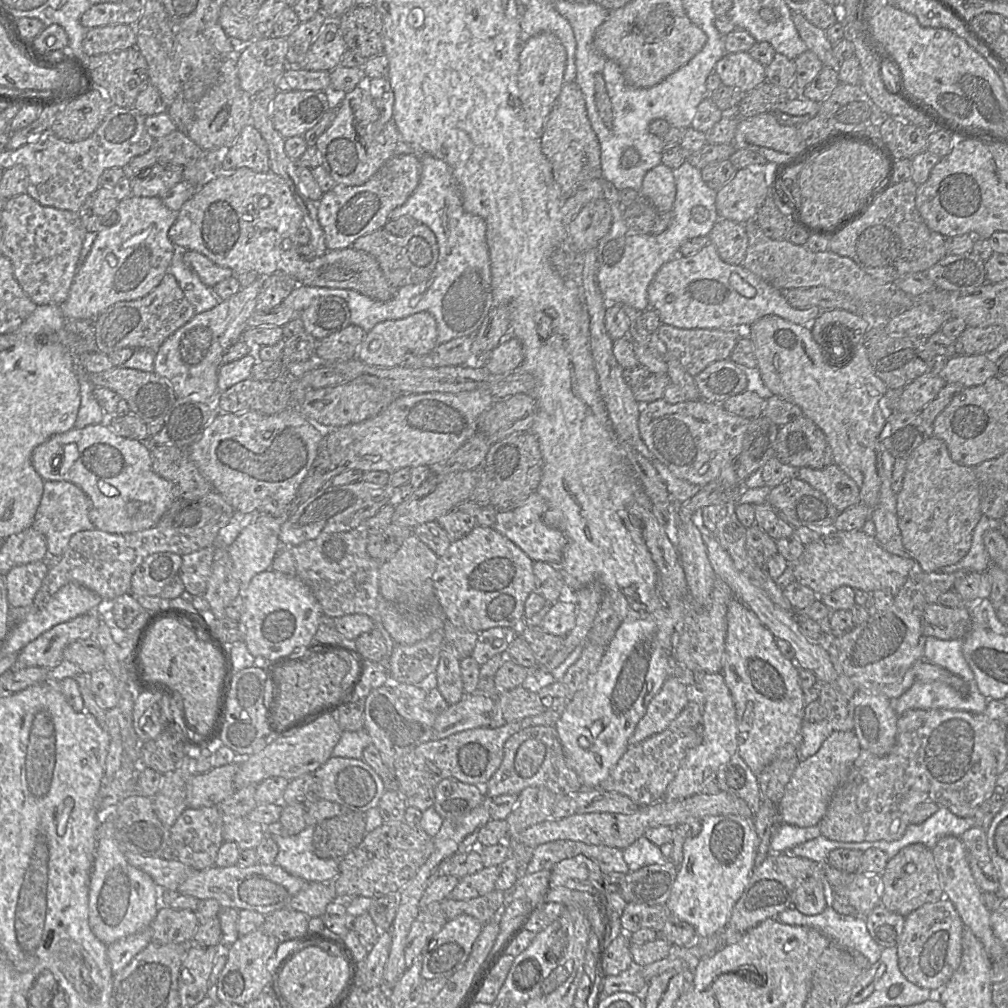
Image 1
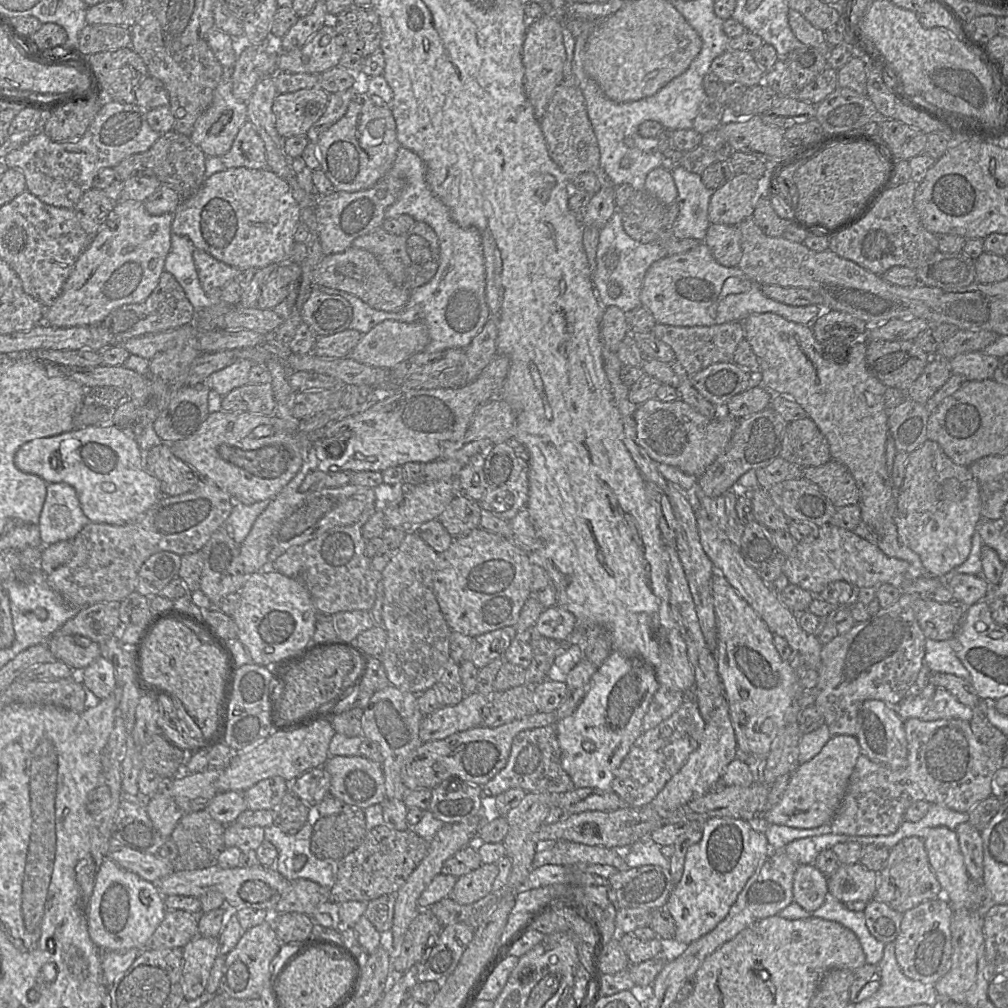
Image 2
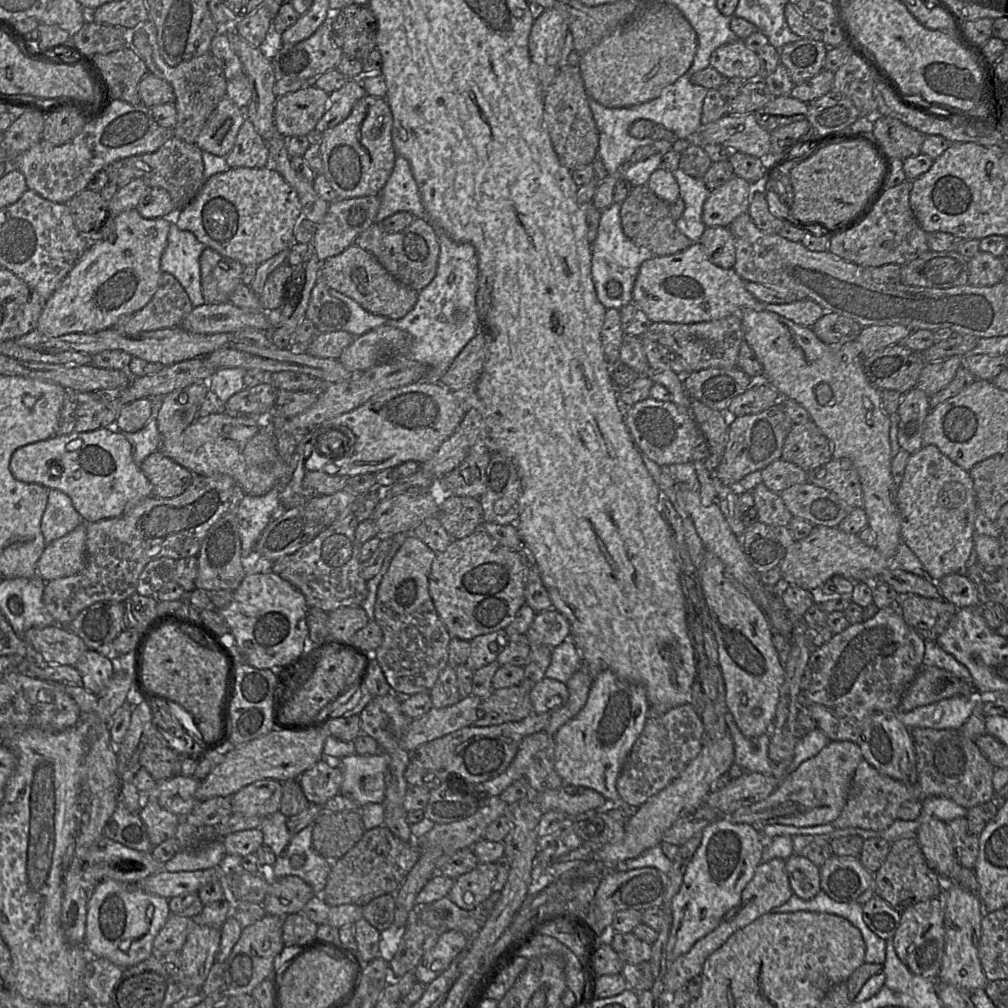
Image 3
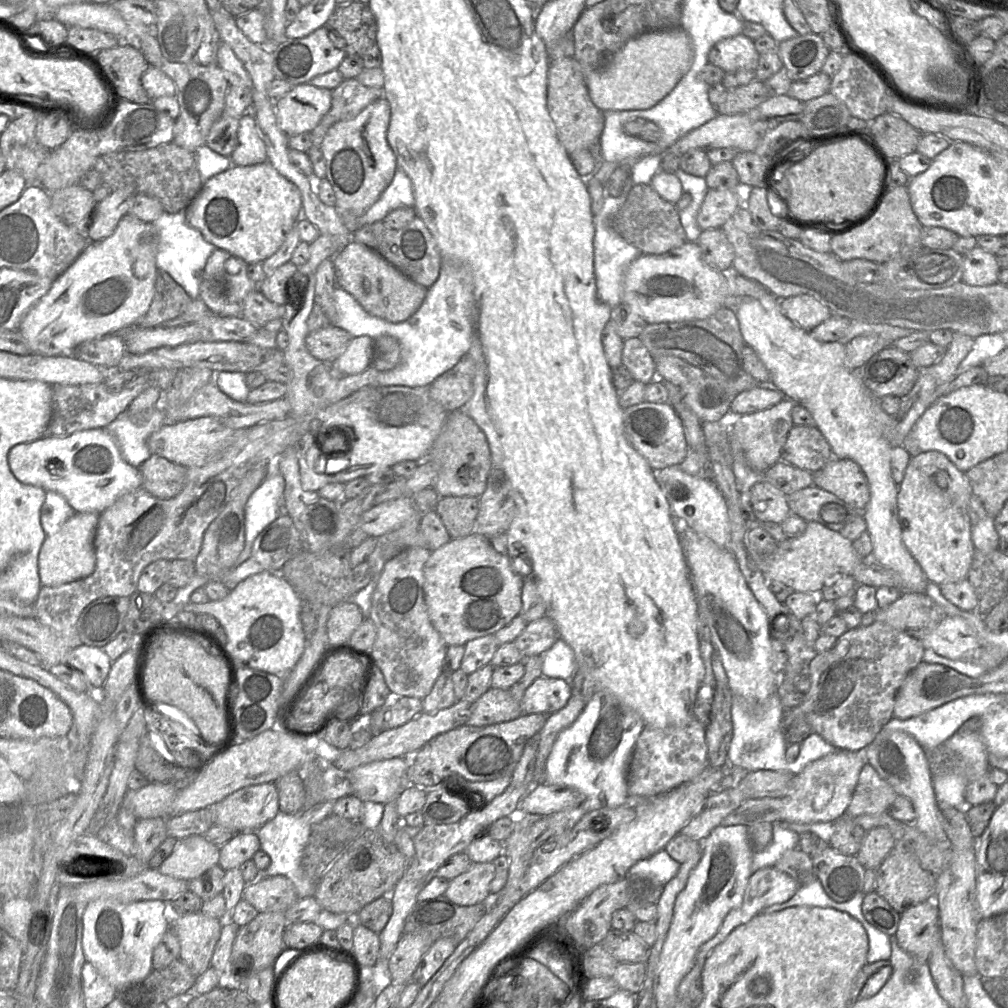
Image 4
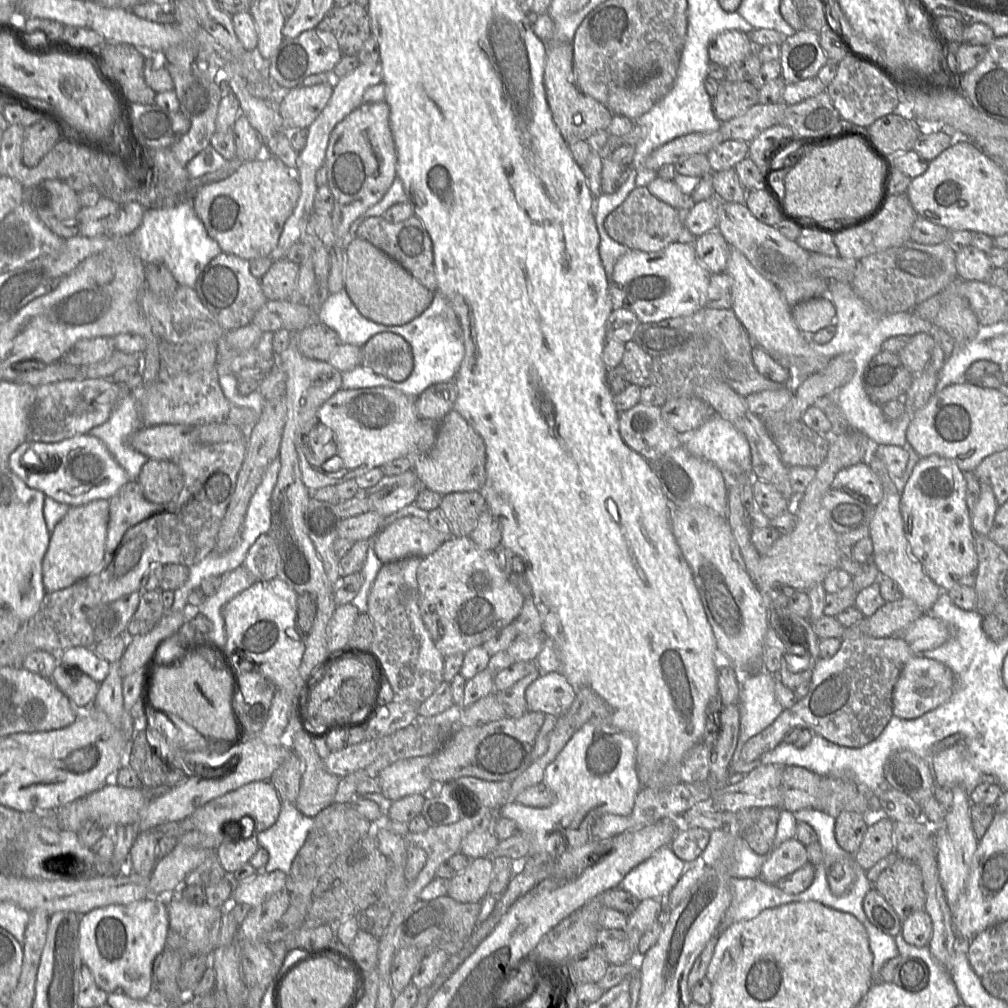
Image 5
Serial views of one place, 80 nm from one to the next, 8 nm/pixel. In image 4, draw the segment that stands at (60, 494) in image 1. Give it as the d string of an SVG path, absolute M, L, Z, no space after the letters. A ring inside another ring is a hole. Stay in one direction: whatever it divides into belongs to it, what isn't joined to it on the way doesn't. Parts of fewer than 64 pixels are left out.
M46 491L46 498L40 514L41 527L46 536L58 532L74 514L75 511L62 495L54 491Z

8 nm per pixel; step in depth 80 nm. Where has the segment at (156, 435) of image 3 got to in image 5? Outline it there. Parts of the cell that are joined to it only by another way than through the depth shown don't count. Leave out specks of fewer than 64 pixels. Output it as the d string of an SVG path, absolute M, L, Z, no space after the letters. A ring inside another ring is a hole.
M130 394L119 401L106 422L92 428L87 434L98 438L124 469L128 480L135 481L148 457L134 450L129 439L143 427L137 401Z

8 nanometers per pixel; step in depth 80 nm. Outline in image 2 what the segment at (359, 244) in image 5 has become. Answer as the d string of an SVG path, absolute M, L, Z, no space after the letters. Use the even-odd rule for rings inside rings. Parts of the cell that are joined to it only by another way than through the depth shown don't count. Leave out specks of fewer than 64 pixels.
M350 246L341 253L325 255L313 271L313 287L329 287L350 293L370 307L398 312L408 302L410 290L395 284L370 252Z

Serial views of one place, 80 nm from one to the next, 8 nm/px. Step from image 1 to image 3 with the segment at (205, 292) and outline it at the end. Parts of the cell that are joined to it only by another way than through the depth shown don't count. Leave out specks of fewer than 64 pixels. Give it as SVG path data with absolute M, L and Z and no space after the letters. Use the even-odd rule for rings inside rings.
M171 218L167 246L160 269L174 276L189 296L193 307L205 304L201 287L200 256L207 248L190 231L180 230Z

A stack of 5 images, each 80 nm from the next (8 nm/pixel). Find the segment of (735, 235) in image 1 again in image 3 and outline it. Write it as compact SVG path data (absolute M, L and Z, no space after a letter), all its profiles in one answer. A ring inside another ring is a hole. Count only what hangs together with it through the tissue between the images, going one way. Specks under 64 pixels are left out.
M706 227L700 240L708 259L723 269L733 269L736 262L735 239L728 227Z

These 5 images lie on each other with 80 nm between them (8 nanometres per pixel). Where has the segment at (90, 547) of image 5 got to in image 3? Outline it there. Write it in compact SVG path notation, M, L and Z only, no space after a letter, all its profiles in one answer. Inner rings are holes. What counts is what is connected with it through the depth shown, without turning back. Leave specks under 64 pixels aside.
M87 524L47 544L37 563L37 574L45 582L72 576L86 566Z

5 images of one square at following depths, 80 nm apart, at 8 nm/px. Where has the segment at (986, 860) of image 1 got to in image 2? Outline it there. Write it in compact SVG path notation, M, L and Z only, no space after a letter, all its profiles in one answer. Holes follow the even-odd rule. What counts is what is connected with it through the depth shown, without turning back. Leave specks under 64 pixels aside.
M969 822L959 824L957 833L965 868L971 880L983 880L983 840L981 832Z

